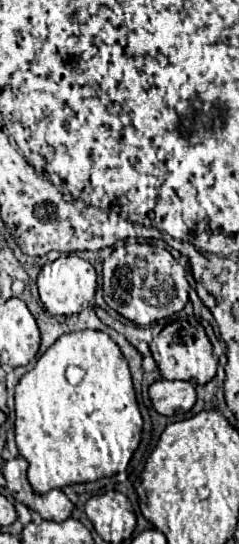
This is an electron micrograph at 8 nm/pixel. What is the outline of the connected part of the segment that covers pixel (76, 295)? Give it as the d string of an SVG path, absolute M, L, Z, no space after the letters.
M61 255L53 263L47 263L39 277L37 277L37 287L39 287L39 297L43 301L45 311L51 315L77 315L85 307L89 307L95 299L95 289L97 289L97 273L95 267L77 257L77 255Z

